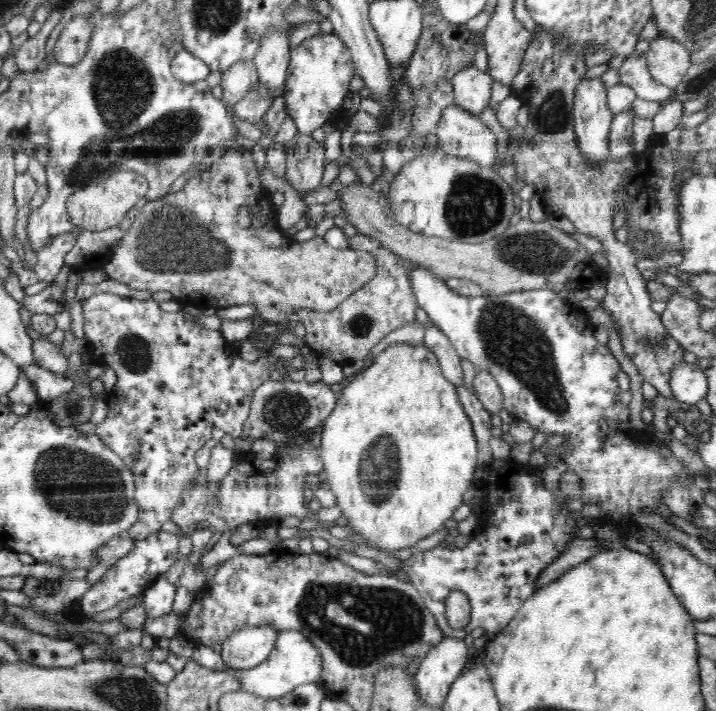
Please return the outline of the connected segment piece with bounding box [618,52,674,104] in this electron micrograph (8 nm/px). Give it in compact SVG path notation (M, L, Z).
M634 52L629 55L622 66L620 66L618 76L620 83L628 85L634 89L636 96L642 100L659 102L664 104L672 99L674 89L654 80L650 75L646 55Z

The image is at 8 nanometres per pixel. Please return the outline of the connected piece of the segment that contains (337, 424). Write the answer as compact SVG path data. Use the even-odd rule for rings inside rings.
M394 343L371 360L354 377L347 380L334 410L326 422L322 424L322 430L318 433L317 441L319 456L324 464L324 472L328 477L326 485L336 496L337 508L342 511L344 517L349 519L348 526L370 543L366 546L375 547L392 555L395 550L414 546L425 537L439 532L445 521L453 518L452 513L463 504L463 495L474 486L474 474L477 474L477 466L479 465L477 462L477 440L474 436L472 423L466 416L456 387L444 378L437 356L425 343L416 346L410 346L407 343Z

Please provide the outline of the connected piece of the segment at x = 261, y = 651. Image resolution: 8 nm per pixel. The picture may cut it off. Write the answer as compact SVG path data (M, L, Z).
M272 625L240 628L221 642L222 661L232 669L254 668L270 656L278 633Z

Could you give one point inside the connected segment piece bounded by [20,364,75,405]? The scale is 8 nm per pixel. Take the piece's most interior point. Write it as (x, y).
(50, 386)

